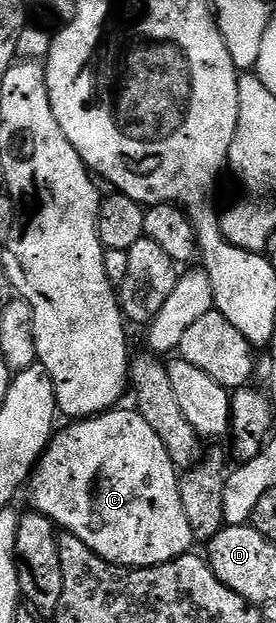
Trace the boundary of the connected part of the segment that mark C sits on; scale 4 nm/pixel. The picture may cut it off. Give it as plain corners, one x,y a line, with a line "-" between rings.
115,407
109,413
99,413
96,417
75,420
67,429
59,428
54,433
44,454
37,463
37,468
32,474
32,485
34,483
34,505
33,508
43,513
55,526
61,527
65,532
76,535
96,555
114,565
125,565
131,569
146,569
150,565
163,565
169,561
175,561
177,557
187,556
191,552
190,545
195,544
192,531
188,527
188,519
184,519
184,507
180,503
180,491
178,483
180,480
179,470
174,468
172,459
168,459
168,451
164,451
164,443
160,443
160,435
148,427
146,420
142,418
133,408
122,409

